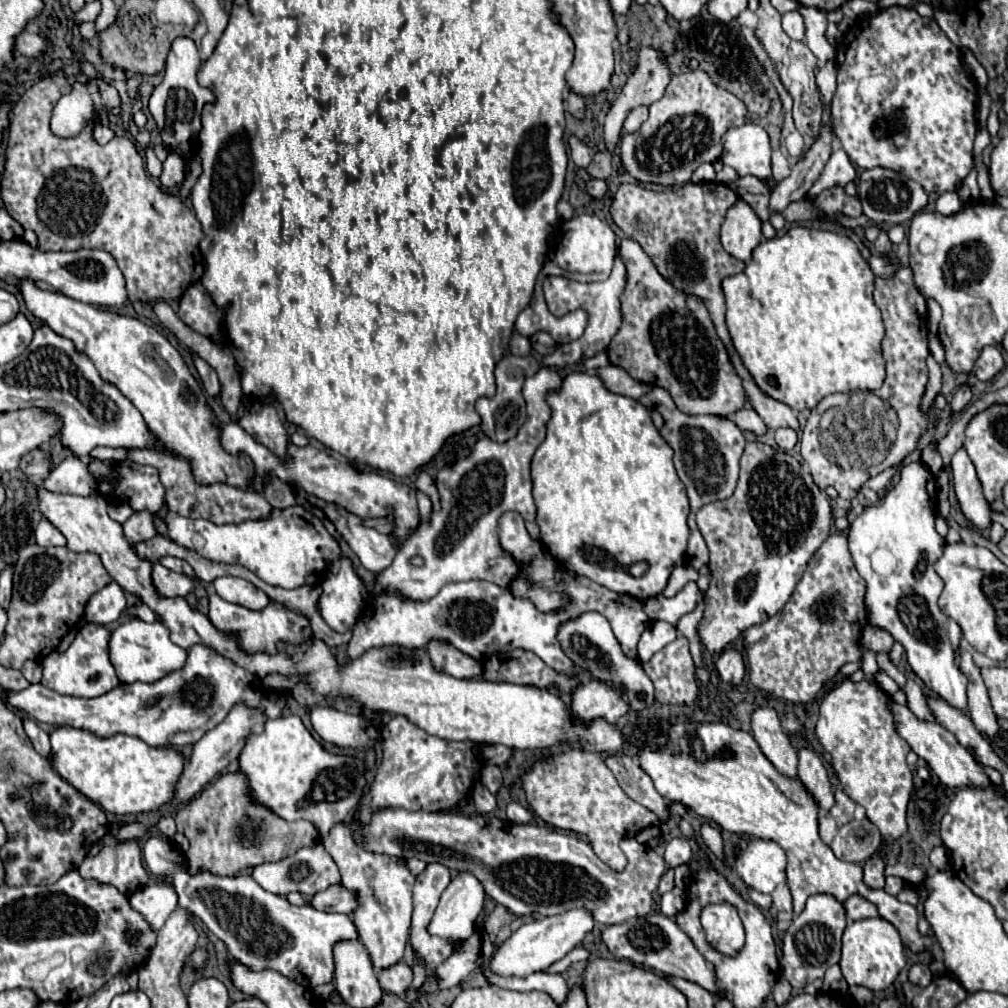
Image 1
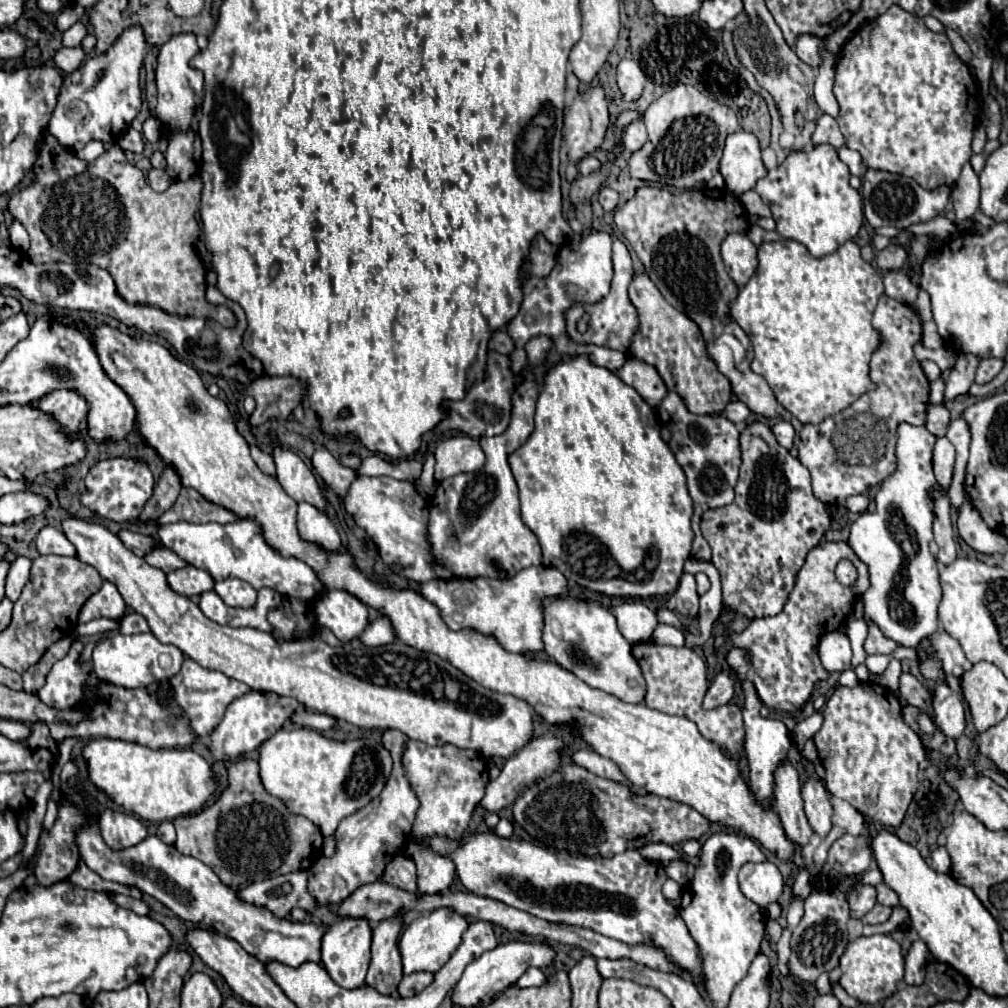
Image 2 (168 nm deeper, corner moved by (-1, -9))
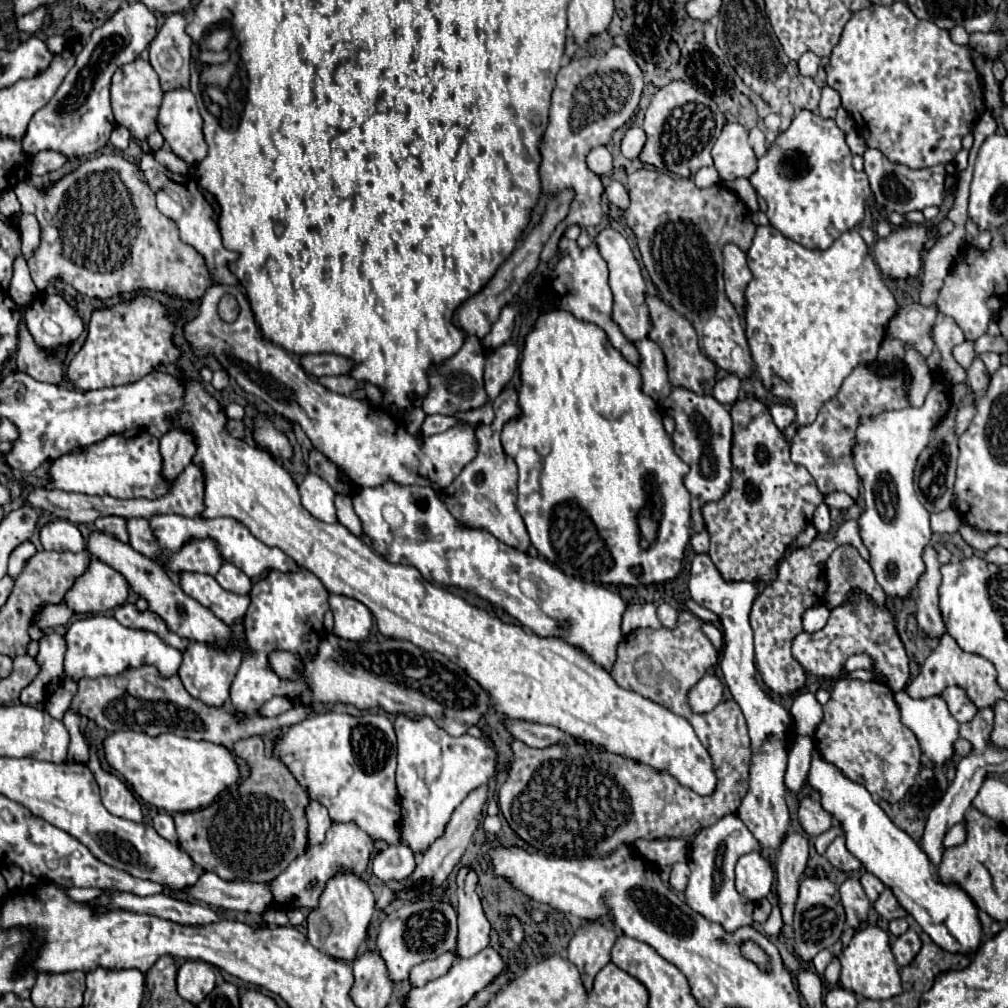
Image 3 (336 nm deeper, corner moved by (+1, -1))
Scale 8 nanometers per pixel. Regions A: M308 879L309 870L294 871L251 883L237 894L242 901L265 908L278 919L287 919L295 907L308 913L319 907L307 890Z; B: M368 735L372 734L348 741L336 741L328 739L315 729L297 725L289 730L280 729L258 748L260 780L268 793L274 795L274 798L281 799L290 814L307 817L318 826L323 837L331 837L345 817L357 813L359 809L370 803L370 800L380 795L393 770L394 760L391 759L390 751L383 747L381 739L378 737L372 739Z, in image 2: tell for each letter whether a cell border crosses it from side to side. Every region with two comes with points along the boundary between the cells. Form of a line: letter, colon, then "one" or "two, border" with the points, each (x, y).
A: one
B: one

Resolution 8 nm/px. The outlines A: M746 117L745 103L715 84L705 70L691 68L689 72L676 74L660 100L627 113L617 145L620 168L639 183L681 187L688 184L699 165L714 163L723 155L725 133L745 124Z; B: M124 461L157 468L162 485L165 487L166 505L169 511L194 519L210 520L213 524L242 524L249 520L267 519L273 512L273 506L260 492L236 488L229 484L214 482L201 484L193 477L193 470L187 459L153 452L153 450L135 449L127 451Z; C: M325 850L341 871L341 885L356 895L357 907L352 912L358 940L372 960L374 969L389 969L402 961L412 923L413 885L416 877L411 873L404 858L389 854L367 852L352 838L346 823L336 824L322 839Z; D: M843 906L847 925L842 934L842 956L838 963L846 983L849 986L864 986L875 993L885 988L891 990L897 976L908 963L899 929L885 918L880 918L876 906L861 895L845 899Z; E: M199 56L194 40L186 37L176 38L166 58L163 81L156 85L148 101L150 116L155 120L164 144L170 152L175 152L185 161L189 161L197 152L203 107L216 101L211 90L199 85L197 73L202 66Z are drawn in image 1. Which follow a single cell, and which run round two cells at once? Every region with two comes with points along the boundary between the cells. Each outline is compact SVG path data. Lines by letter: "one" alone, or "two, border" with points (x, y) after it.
A: two, border (648, 107), (647, 116), (640, 126), (632, 132), (622, 133)
B: one
C: one
D: two, border (878, 916), (862, 919), (847, 922)
E: one

